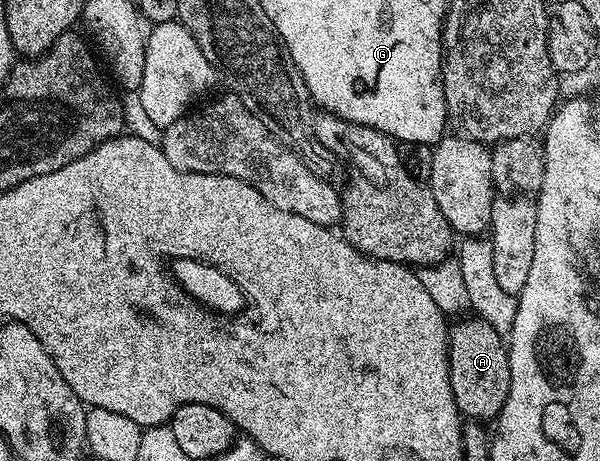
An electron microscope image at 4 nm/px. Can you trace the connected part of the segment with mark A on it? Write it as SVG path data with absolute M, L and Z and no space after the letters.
M469 316L461 317L461 322L453 321L448 331L448 371L450 372L450 388L454 392L456 406L465 419L475 420L480 424L491 423L502 412L502 404L506 404L506 392L510 392L510 360L505 339L486 320Z

